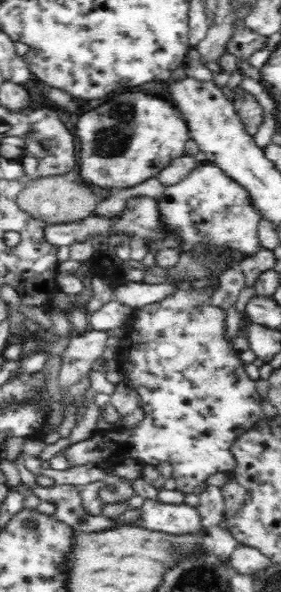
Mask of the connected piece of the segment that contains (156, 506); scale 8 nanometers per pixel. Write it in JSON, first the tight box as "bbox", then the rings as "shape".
{"bbox":[135,500,204,535],"shape":[[[144,500],[141,504],[141,516],[135,524],[150,530],[175,535],[197,534],[201,533],[204,529],[201,521],[201,514],[199,514],[199,508],[183,502],[178,505],[171,503],[160,503],[153,500]]]}

